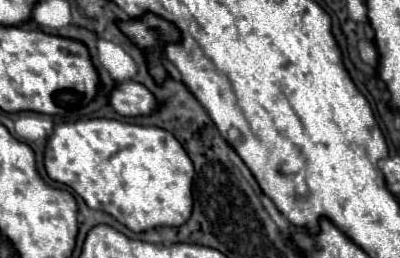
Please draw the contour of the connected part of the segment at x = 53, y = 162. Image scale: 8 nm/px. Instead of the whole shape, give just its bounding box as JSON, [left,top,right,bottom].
[45,117,195,233]

